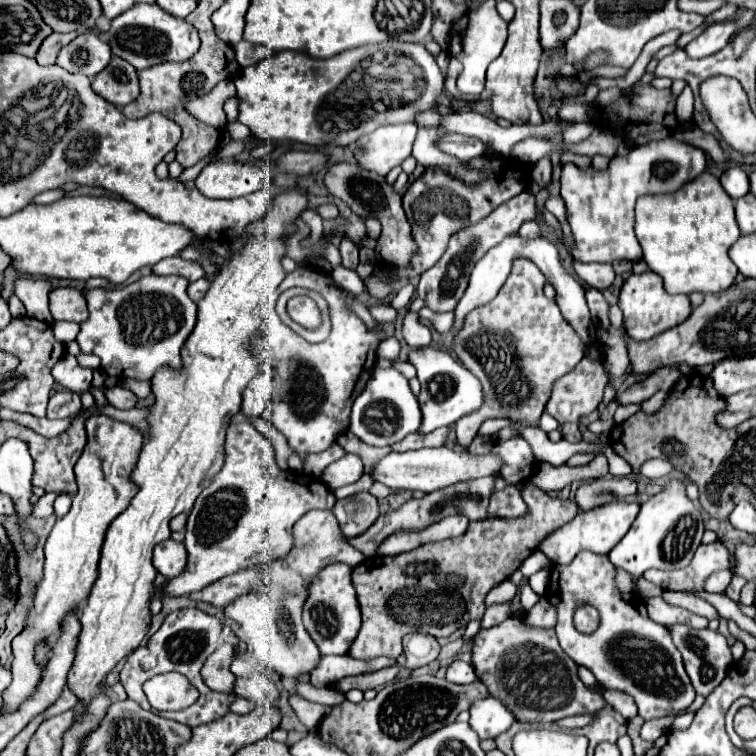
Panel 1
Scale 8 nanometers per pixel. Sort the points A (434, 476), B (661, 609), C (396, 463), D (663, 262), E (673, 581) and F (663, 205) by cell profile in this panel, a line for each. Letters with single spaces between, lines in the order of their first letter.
A C
B
D F
E

